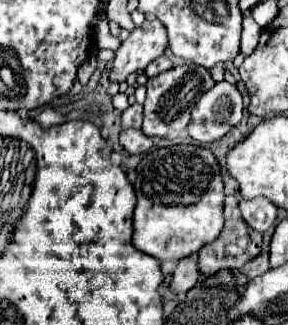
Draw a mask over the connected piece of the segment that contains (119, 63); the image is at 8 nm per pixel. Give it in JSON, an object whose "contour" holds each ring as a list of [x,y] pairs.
{"contour":[[[145,21],[141,27],[135,27],[131,31],[131,35],[117,49],[115,61],[113,61],[113,69],[111,69],[111,81],[117,81],[117,83],[125,81],[129,73],[145,69],[151,61],[155,61],[159,55],[163,55],[165,49],[167,49],[165,25],[161,25],[161,21]]]}

